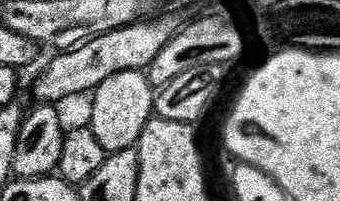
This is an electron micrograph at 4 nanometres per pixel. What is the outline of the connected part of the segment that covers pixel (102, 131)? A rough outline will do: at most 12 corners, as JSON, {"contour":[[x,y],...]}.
{"contour":[[144,71],[109,76],[93,92],[89,128],[104,150],[138,143],[155,114]]}

